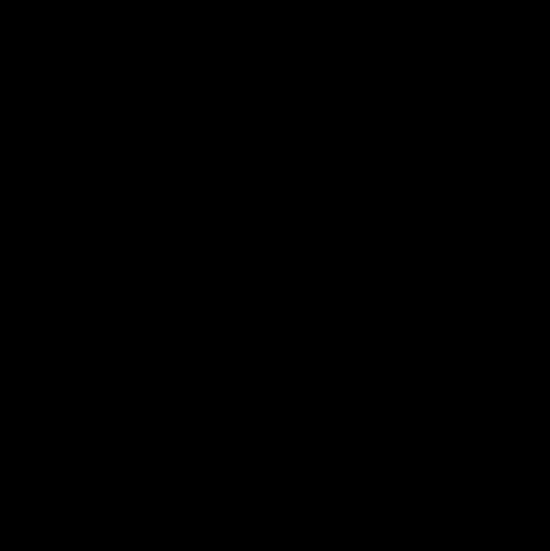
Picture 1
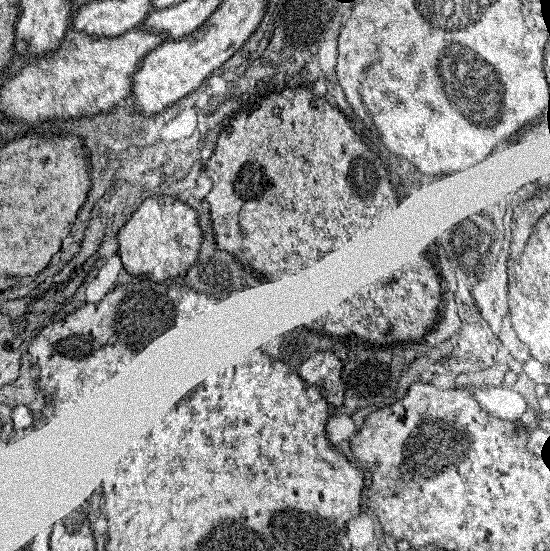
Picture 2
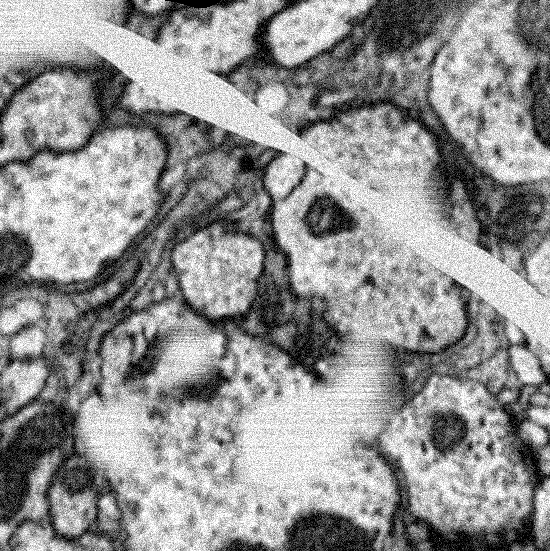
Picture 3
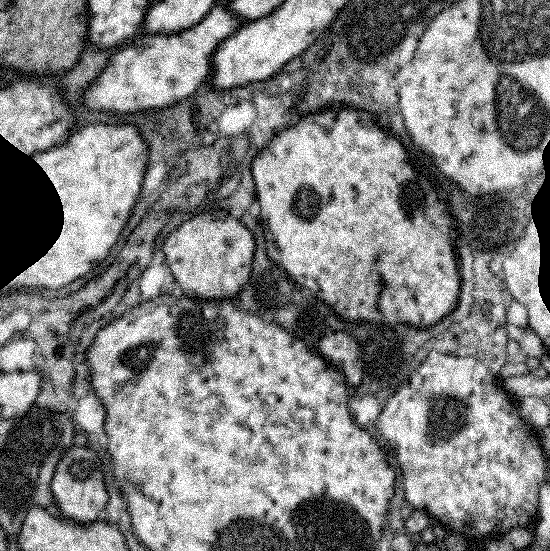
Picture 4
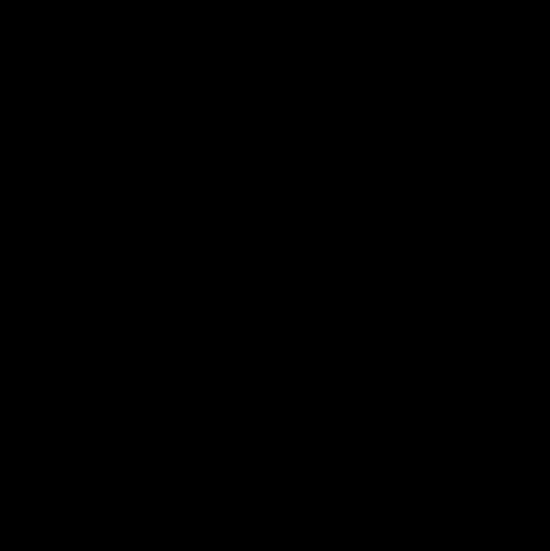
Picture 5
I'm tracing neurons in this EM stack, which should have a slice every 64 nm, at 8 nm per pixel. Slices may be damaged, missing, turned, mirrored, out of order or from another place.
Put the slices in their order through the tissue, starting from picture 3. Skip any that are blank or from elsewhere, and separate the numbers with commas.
3, 4, 2

